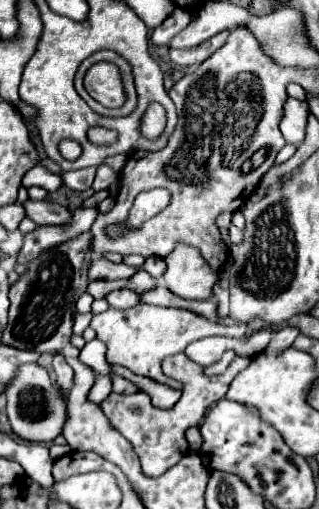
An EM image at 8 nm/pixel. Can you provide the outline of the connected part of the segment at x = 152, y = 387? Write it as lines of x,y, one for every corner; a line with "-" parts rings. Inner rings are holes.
110,365
110,367
112,367
112,371
116,375
132,381
140,391
148,393
152,397
152,403
156,407
160,407
160,409
168,409
168,407
172,407
180,399
180,391
176,391
172,387
166,387
166,385
162,385
158,381
148,379
148,377
138,377
134,373
128,373
128,369
126,367
120,367
120,365

